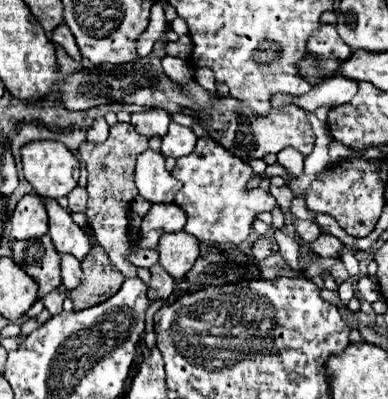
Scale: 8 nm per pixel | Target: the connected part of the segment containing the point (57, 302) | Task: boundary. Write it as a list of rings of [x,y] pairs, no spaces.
[[[55,290],[53,292],[49,292],[47,296],[43,296],[43,304],[45,304],[45,308],[51,312],[51,314],[59,314],[63,308],[61,308],[61,304],[63,304],[63,294],[57,294]]]

